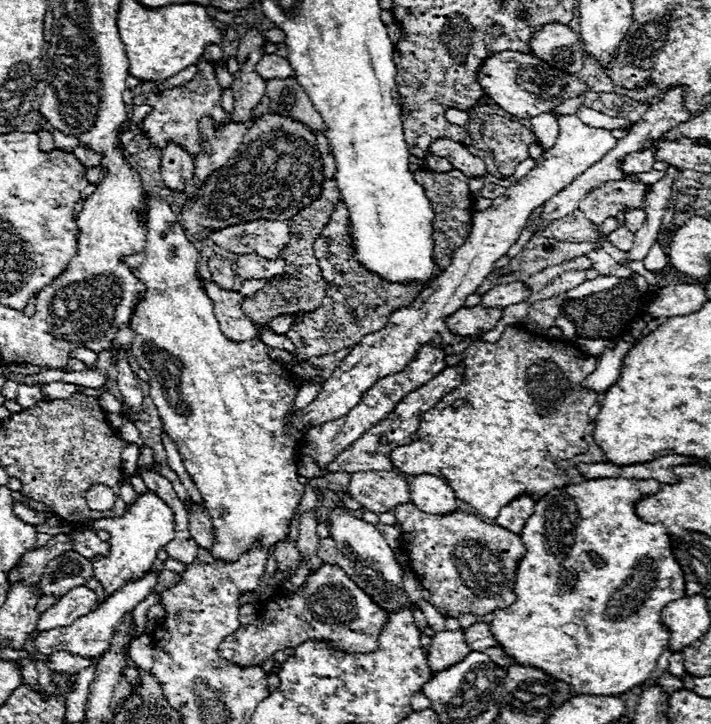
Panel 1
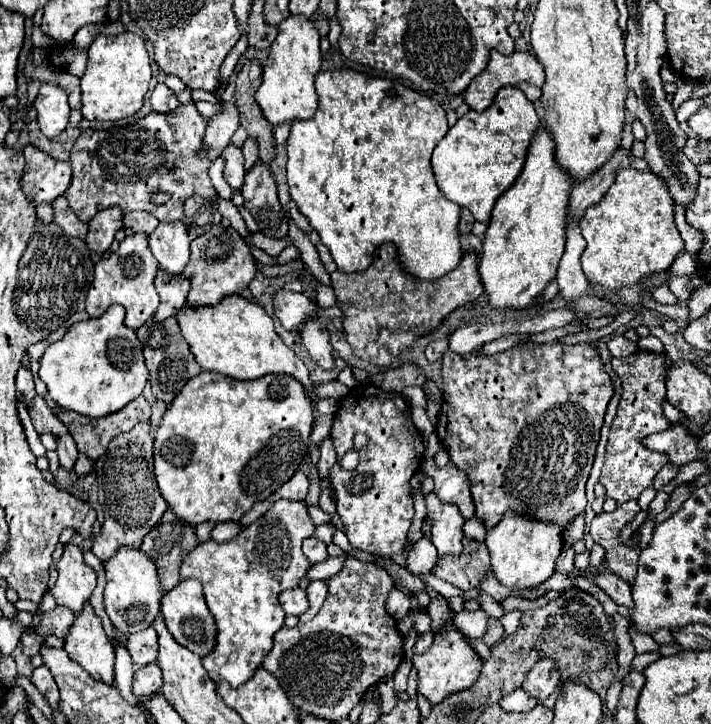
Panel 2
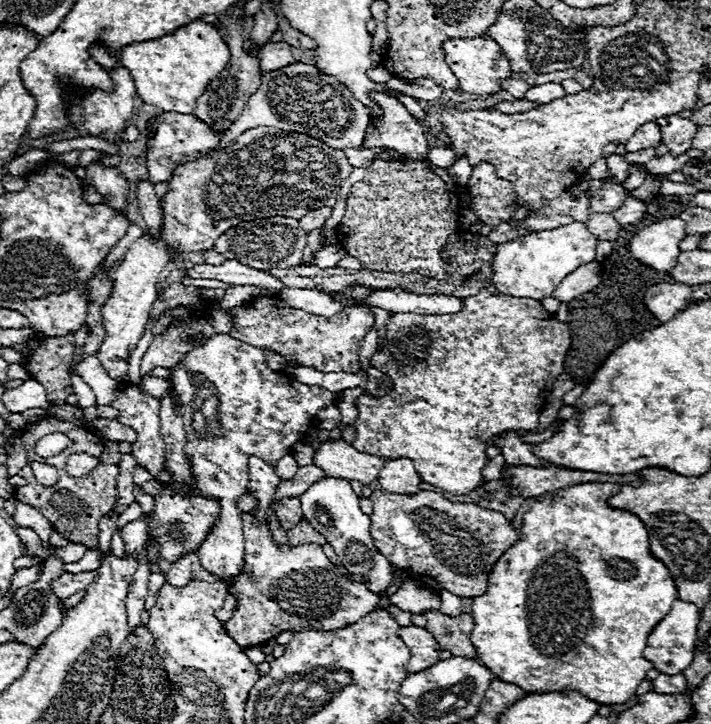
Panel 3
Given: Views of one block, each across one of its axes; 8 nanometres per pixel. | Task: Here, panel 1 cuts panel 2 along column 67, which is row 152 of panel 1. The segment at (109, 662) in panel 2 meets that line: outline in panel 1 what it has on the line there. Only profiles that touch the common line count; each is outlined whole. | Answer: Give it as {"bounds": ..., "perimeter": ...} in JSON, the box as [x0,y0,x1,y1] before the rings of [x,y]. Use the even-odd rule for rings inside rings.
{"bounds":[622,144,654,174],"perimeter":[[[650,144],[644,150],[638,150],[634,154],[628,154],[624,158],[624,162],[622,162],[622,170],[626,174],[630,174],[630,172],[650,172],[652,170],[652,164],[654,164],[652,148],[654,148],[654,144]]]}

